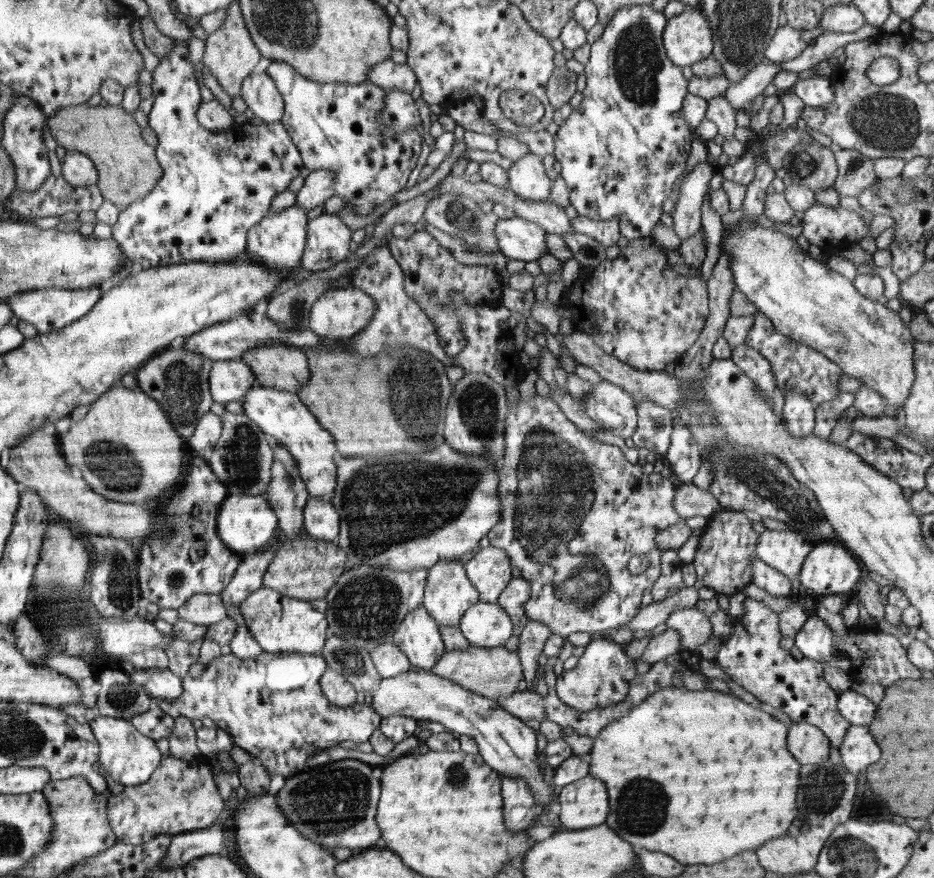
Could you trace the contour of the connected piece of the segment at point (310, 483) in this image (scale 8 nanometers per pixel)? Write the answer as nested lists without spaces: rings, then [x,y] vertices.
[[[254,385],[242,399],[243,413],[272,442],[284,445],[297,460],[300,476],[305,480],[310,497],[330,497],[335,487],[336,458],[339,456],[332,435],[326,431],[309,408],[293,392]]]

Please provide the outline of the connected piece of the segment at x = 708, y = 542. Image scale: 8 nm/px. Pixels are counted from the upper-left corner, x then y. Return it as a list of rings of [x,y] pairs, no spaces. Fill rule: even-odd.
[[[721,508],[708,518],[707,526],[700,537],[699,549],[693,564],[698,581],[716,593],[732,596],[742,592],[745,586],[754,580],[750,559],[756,557],[756,545],[759,534],[752,529],[752,521],[738,510]]]

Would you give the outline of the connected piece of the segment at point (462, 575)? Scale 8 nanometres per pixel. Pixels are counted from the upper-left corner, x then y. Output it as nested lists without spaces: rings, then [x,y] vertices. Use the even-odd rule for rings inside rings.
[[[439,560],[437,564],[427,570],[423,605],[438,626],[458,627],[462,615],[478,601],[479,592],[466,576],[466,570],[460,560]]]

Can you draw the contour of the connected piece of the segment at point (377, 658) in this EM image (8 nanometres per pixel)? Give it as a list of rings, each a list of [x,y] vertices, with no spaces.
[[[391,641],[379,644],[370,655],[382,679],[408,672],[412,665],[409,658]]]

